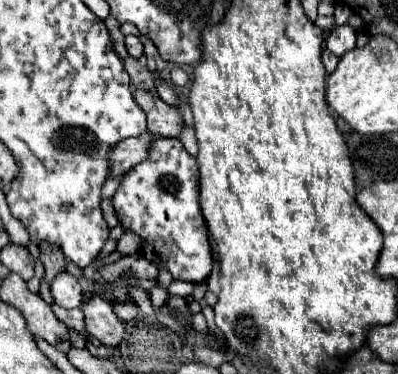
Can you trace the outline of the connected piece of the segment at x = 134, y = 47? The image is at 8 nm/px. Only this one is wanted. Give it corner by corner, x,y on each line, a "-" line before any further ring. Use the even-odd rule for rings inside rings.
126,36
126,50
132,58
140,58
144,48
142,48
142,42
138,36

